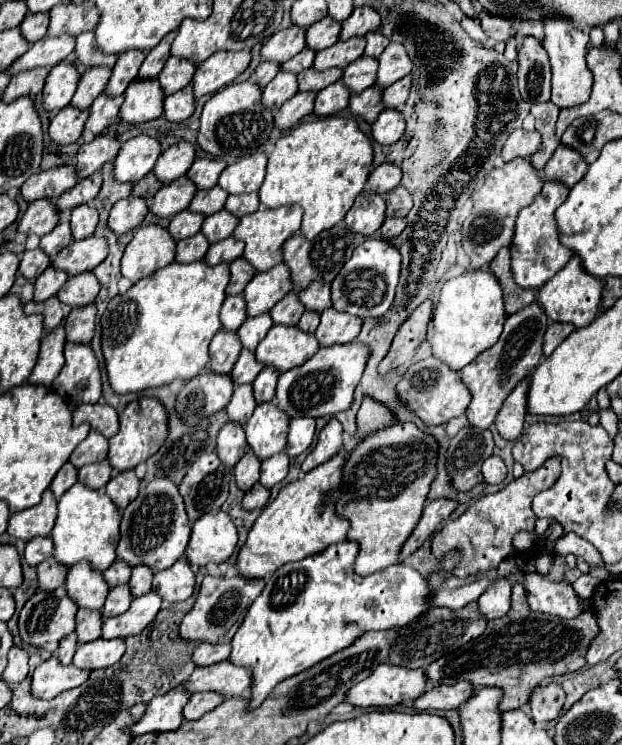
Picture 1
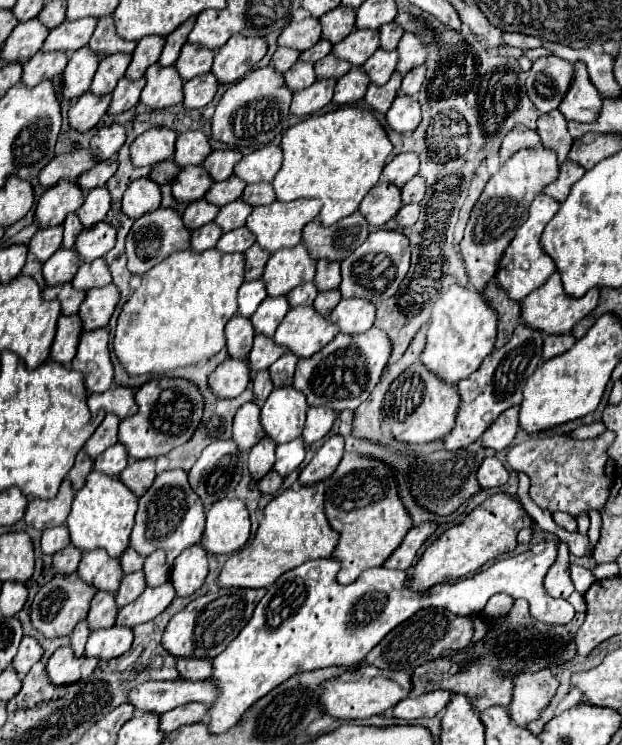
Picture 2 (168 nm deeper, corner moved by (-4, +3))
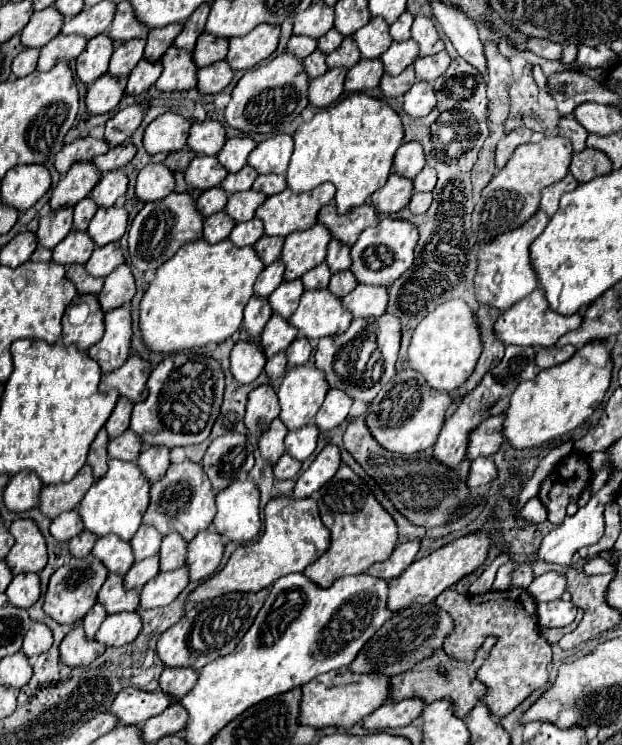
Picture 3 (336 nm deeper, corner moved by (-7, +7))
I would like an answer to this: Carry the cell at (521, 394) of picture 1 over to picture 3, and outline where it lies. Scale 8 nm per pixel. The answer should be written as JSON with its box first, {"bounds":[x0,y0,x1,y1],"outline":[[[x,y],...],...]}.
{"bounds":[467,414,505,460],"outline":[[[497,414],[481,422],[479,428],[471,432],[467,456],[469,460],[475,460],[479,456],[493,456],[503,442],[505,436],[501,436],[501,414]]]}

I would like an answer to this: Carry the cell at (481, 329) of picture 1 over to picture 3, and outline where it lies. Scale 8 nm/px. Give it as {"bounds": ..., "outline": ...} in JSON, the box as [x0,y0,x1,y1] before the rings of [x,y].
{"bounds":[409,298,481,390],"outline":[[[453,298],[437,306],[421,324],[415,328],[409,346],[409,364],[419,370],[429,386],[437,390],[455,390],[465,384],[465,380],[475,370],[481,356],[481,332],[477,332],[477,316],[471,312],[463,298]]]}

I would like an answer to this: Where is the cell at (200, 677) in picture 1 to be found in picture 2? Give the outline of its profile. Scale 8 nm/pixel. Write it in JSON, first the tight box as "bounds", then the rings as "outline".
{"bounds":[128,680,214,714],"outline":[[[174,680],[174,682],[144,682],[138,688],[130,690],[128,704],[134,706],[134,712],[154,712],[164,714],[174,710],[176,706],[200,702],[210,704],[214,700],[214,688],[210,680],[202,684],[190,684],[190,680]]]}

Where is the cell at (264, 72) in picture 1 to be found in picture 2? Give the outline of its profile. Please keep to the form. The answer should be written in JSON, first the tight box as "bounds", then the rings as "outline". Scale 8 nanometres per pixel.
{"bounds":[272,48,300,72],"outline":[[[278,48],[272,56],[272,66],[278,70],[278,72],[286,72],[290,70],[292,64],[296,64],[296,60],[300,58],[300,52],[294,50],[294,48]]]}

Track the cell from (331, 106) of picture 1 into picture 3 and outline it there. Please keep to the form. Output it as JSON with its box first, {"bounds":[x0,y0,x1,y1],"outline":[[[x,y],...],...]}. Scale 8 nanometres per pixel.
{"bounds":[345,58,385,94],"outline":[[[373,58],[373,60],[359,60],[345,78],[345,92],[353,94],[353,92],[367,92],[371,88],[375,88],[381,80],[381,76],[385,74],[381,60]]]}

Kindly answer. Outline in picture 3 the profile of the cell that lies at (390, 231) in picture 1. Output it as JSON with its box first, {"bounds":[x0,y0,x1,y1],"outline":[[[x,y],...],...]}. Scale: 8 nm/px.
{"bounds":[409,192,431,214],"outline":[[[421,192],[421,194],[413,194],[413,198],[411,198],[411,202],[409,202],[409,210],[413,212],[413,214],[425,214],[427,210],[429,210],[429,206],[431,206],[431,194],[427,192]]]}

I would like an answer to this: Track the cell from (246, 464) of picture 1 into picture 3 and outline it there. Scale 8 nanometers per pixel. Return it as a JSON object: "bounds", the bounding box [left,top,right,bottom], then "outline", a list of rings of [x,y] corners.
{"bounds":[259,418,287,464],"outline":[[[275,418],[269,426],[269,430],[259,438],[259,452],[261,452],[261,458],[269,464],[275,464],[285,448],[283,448],[283,438],[287,434],[287,428],[283,426],[283,422],[279,418]]]}

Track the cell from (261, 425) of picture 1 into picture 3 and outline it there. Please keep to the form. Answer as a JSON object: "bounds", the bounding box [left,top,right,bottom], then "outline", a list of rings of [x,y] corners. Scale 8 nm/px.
{"bounds":[277,362,329,432],"outline":[[[311,362],[291,368],[285,372],[283,382],[277,390],[281,422],[289,432],[311,424],[317,410],[321,408],[329,386],[325,374]]]}

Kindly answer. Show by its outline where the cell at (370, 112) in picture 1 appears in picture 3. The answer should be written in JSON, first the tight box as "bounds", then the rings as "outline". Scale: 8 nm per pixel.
{"bounds":[379,66,417,100],"outline":[[[407,66],[399,76],[383,74],[383,78],[379,82],[379,88],[381,88],[383,98],[391,100],[391,98],[403,96],[415,82],[417,82],[417,78],[415,78],[415,72],[413,72],[413,66]]]}

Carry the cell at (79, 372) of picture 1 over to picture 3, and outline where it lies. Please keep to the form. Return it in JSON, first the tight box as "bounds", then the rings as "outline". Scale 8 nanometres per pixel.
{"bounds":[87,306,131,372],"outline":[[[127,306],[111,310],[105,314],[105,334],[87,354],[101,366],[101,372],[113,372],[129,358],[129,338],[131,338],[131,314]]]}

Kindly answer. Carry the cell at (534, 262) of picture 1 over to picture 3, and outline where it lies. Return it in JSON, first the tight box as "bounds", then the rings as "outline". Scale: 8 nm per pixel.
{"bounds":[475,210,549,310],"outline":[[[537,210],[535,216],[523,226],[497,236],[493,242],[487,242],[479,250],[479,266],[475,274],[475,292],[481,304],[491,304],[499,310],[507,310],[525,296],[529,296],[537,288],[537,272],[533,272],[533,264],[529,264],[529,246],[543,232],[549,216]]]}

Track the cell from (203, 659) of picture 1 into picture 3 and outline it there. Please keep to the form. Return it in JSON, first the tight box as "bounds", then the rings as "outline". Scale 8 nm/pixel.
{"bounds":[159,668,199,700],"outline":[[[165,668],[159,684],[161,690],[167,694],[173,694],[177,700],[181,700],[197,682],[199,672],[193,672],[193,668]]]}

